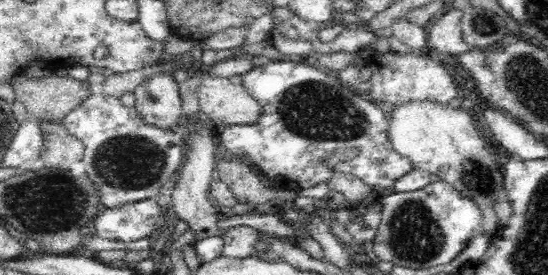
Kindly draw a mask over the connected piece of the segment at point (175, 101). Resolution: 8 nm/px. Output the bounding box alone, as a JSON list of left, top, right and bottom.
[134,74,182,129]

